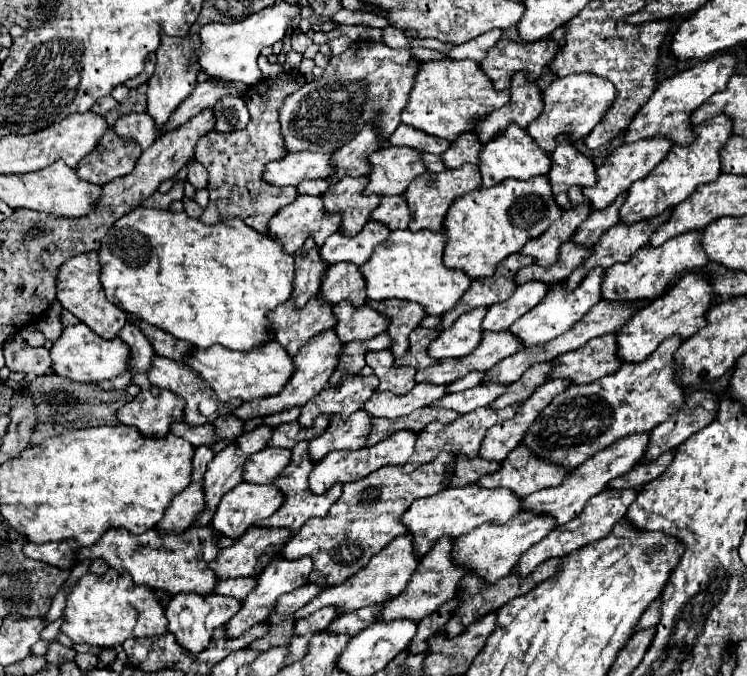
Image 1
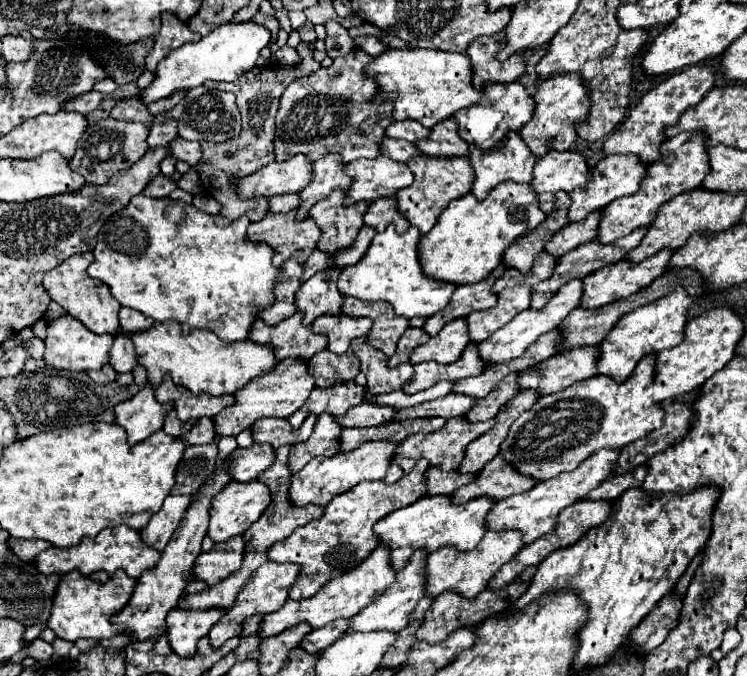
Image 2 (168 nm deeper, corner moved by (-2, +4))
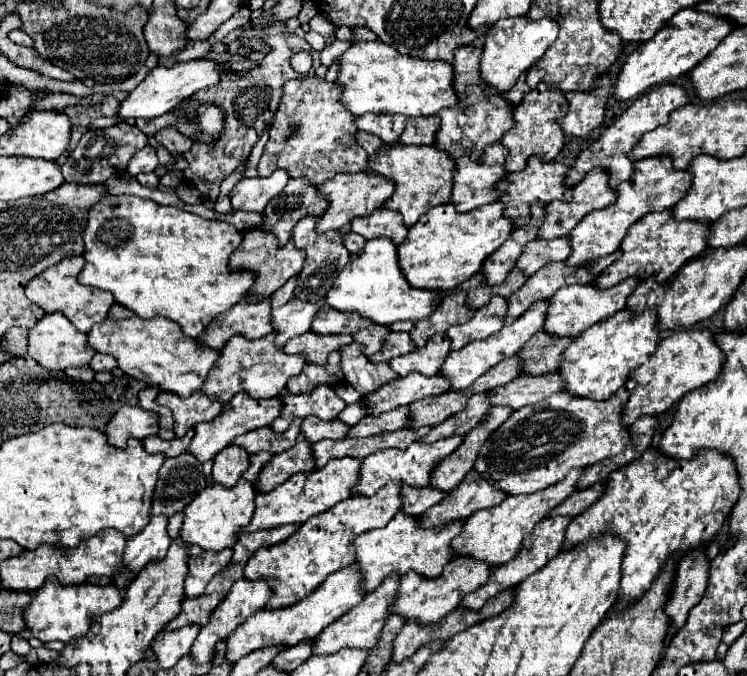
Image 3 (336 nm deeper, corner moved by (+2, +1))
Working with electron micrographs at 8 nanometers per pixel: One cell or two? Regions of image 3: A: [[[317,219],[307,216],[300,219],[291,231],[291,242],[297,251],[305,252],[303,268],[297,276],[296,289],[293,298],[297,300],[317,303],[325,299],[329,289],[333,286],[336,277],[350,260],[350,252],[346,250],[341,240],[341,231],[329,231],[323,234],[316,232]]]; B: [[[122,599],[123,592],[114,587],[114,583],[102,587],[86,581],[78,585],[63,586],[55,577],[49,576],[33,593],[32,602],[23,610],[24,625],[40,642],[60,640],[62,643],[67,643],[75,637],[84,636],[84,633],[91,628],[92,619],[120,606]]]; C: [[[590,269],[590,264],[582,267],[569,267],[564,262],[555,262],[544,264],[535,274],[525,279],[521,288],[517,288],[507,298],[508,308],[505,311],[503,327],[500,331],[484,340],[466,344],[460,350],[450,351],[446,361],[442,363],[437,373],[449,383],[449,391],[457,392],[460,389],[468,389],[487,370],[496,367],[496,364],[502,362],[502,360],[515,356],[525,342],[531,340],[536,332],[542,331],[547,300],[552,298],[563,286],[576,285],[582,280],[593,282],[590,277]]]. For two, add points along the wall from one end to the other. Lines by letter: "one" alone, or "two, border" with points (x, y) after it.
A: one
B: one
C: two, border (546, 300), (535, 301), (511, 323), (503, 325)

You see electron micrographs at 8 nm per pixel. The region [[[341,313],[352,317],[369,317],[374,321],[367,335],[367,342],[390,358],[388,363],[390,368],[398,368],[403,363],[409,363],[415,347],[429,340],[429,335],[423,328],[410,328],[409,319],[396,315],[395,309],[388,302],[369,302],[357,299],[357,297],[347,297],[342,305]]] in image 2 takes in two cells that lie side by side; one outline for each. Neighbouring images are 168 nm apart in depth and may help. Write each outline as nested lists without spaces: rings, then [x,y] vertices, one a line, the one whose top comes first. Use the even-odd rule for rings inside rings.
[[[347,297],[341,313],[372,319],[374,325],[367,335],[367,342],[381,353],[385,353],[388,358],[396,354],[400,337],[410,328],[409,319],[396,315],[395,309],[388,302],[369,302],[357,297]]]
[[[423,328],[406,329],[406,332],[402,334],[398,341],[396,354],[389,359],[389,367],[398,368],[403,363],[409,363],[415,347],[427,342],[427,340],[429,340],[429,335],[426,334]]]

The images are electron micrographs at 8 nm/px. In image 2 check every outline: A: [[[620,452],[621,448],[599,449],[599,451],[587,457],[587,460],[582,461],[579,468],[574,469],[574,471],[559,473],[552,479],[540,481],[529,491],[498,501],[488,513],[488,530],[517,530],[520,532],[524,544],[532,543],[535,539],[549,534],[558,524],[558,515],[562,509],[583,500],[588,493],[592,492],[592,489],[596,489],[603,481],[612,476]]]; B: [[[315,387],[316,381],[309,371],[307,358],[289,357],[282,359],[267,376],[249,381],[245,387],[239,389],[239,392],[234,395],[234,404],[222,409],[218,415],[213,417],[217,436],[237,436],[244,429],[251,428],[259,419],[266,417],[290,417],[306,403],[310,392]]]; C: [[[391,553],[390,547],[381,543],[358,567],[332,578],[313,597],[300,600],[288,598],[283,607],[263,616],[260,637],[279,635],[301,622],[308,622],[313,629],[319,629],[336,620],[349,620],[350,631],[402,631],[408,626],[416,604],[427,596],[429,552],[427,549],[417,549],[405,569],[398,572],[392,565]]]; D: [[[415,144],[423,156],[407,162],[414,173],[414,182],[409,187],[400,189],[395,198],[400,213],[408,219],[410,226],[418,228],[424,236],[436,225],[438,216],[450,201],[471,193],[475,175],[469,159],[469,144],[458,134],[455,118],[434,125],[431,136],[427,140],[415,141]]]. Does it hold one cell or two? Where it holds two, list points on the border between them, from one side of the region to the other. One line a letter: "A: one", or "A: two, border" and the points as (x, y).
A: one
B: one
C: two, border (397, 572), (395, 579), (374, 600), (349, 620)
D: two, border (423, 155), (446, 156), (468, 157)

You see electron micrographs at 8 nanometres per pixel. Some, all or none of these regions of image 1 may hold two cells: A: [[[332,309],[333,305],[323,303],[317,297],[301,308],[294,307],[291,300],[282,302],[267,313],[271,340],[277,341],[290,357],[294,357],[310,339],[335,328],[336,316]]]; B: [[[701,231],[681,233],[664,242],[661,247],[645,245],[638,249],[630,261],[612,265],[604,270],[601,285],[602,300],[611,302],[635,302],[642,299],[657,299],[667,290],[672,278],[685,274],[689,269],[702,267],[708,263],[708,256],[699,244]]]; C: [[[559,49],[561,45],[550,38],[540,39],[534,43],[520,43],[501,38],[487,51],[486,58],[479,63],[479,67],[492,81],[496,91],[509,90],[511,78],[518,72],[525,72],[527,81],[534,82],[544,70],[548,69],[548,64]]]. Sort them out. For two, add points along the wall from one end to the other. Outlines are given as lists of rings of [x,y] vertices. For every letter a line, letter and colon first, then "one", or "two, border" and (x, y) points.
A: one
B: one
C: one

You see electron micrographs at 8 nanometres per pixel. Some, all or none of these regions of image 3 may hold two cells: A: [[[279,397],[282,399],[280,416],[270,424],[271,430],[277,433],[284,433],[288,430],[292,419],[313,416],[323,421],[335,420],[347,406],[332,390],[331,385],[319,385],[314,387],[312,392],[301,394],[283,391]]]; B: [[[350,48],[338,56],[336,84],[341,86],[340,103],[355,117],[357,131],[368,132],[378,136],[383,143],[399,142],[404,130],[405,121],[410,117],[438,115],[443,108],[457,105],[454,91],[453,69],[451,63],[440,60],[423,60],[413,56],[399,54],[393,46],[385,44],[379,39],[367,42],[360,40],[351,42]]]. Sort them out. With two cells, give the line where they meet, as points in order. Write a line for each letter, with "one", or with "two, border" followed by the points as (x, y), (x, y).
A: one
B: two, border (355, 117), (366, 112), (400, 113), (407, 117)

